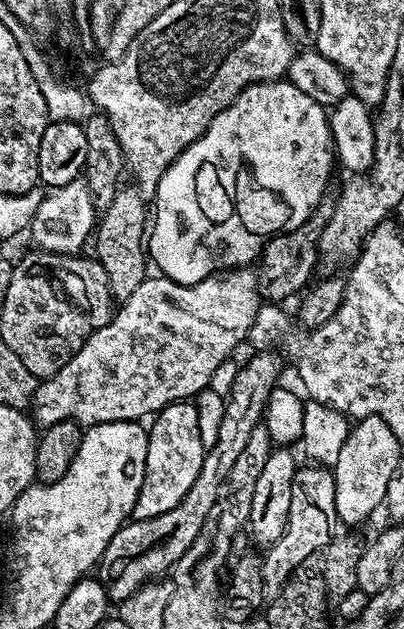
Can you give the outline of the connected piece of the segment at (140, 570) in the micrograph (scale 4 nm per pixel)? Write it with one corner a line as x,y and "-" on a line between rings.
260,349
252,353
256,355
250,356
248,360
243,360
239,364
233,387
224,400
224,416
218,432
218,441
214,441
214,445
205,450
202,469
198,469
198,477
194,477
194,485
190,485
186,497
182,497
182,501
174,505
170,513
158,513
158,517
149,519
132,519
120,527
118,533
114,533
114,537
110,537
98,564
98,578
100,584
108,591
109,600
113,604
123,603
124,599
133,595
143,583
149,582
153,577
163,576
160,575
163,571
164,574
171,572
176,562
182,557
182,553
186,553
186,549
194,545
198,533
202,533
202,525
206,525
206,517
210,517
210,509
214,509
214,501
218,497
218,489
222,489
222,481
226,481
226,476
230,474
234,461
242,454
250,433
254,433
254,429
261,426
264,411
267,409
267,399
271,391
281,382
280,359
275,355
276,353
272,349

